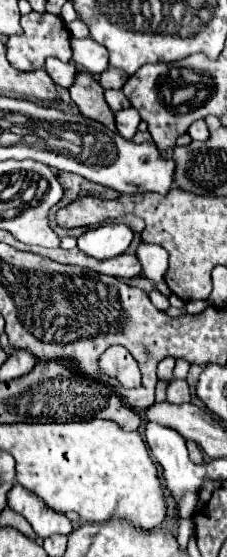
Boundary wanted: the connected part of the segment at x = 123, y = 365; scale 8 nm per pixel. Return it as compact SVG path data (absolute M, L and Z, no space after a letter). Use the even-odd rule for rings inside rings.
M123 346L107 348L99 358L99 370L115 378L123 388L135 388L141 382L141 370L135 358Z

